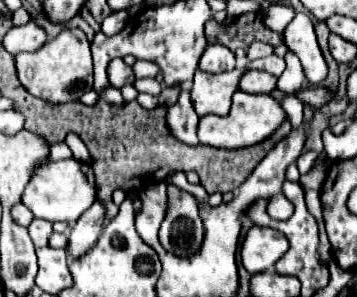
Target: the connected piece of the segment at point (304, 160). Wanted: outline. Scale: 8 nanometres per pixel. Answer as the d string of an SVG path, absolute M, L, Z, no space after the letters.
M308 150L299 156L296 163L301 175L306 174L310 171L317 157L318 154L312 150Z

